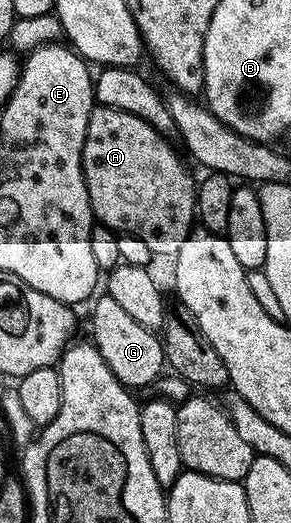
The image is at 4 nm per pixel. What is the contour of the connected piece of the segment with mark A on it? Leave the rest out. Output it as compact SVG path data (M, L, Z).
M96 105L82 149L82 169L95 222L113 233L142 237L156 257L175 257L182 241L192 234L197 218L197 180L184 168L181 152L168 142L142 117Z

